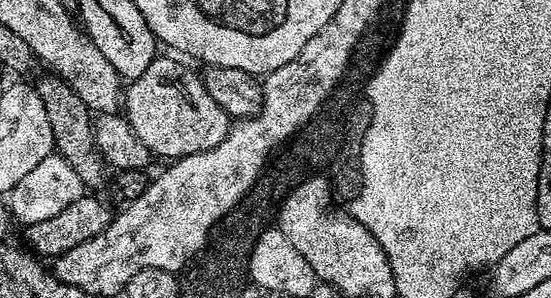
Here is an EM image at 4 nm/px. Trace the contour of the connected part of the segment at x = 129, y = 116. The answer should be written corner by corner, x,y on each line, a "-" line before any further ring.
164,54
157,55
146,66
146,74
127,85
122,112
134,134
156,158
179,158
210,150
228,137
230,127
228,113
210,96
201,73
191,72
186,65

